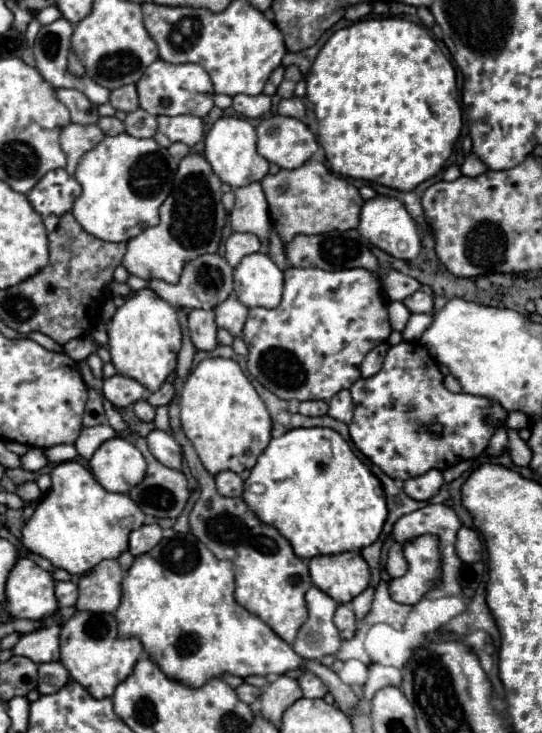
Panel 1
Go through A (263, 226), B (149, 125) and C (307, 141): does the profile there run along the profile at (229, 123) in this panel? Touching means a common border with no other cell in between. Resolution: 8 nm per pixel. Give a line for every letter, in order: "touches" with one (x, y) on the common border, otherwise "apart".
A: touches (247, 184)
B: apart
C: touches (256, 147)

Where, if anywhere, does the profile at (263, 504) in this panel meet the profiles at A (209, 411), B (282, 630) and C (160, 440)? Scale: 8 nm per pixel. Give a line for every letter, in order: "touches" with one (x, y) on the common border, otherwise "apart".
A: touches (259, 454)
B: touches (274, 528)
C: apart

